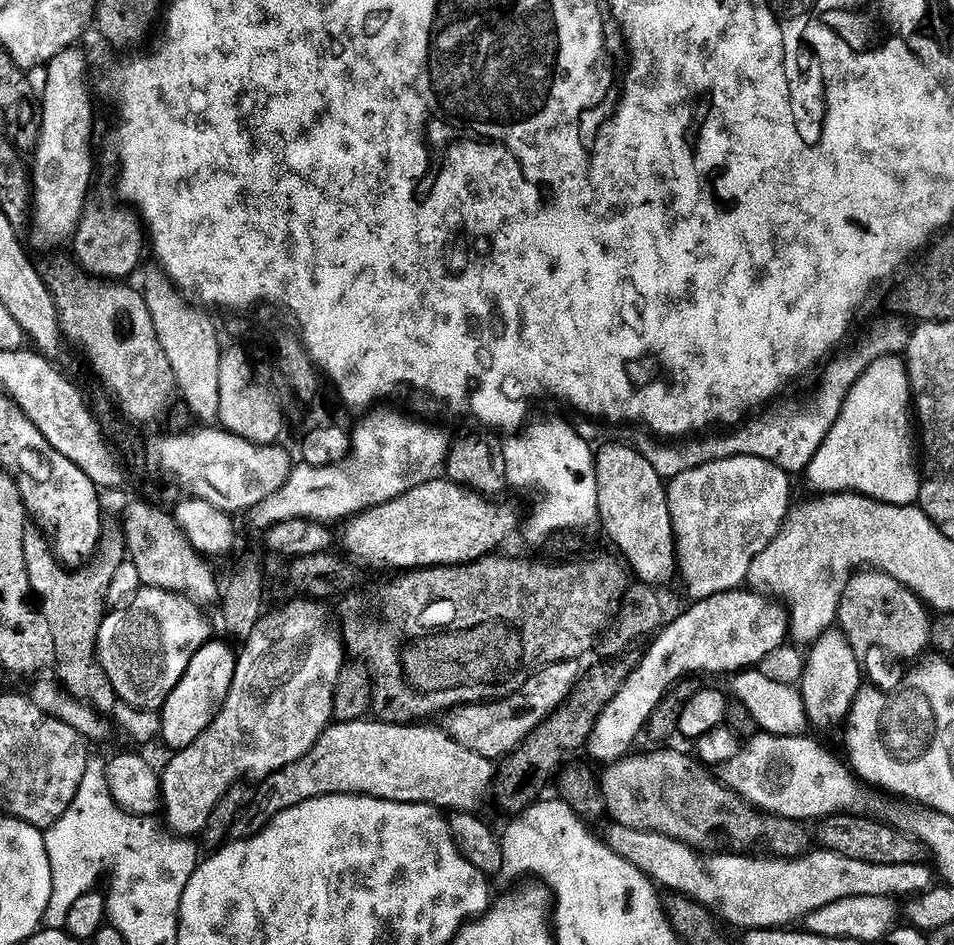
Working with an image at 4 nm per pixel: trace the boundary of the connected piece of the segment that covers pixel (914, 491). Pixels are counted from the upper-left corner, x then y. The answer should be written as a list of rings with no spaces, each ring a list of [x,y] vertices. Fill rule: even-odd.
[[[887,356],[878,362],[874,362],[862,374],[862,378],[858,378],[858,382],[854,382],[854,386],[850,390],[850,394],[846,398],[846,402],[842,406],[842,410],[838,414],[838,420],[834,422],[834,426],[814,454],[806,469],[806,477],[808,476],[808,484],[813,488],[816,494],[839,494],[842,492],[856,492],[860,496],[869,496],[872,500],[880,500],[883,504],[910,504],[915,505],[920,498],[920,482],[922,479],[921,469],[918,467],[918,452],[912,449],[912,428],[914,432],[914,420],[910,415],[910,405],[912,404],[912,387],[908,381],[908,366],[900,356]]]

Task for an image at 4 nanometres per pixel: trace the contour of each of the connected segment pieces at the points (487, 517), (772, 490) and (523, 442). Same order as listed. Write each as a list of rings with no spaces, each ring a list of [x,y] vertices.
[[[428,478],[418,487],[403,492],[401,496],[352,516],[345,523],[348,525],[344,528],[344,544],[354,559],[361,560],[364,564],[373,564],[376,568],[415,570],[446,564],[467,564],[489,555],[495,549],[492,547],[500,540],[496,533],[496,527],[500,524],[500,512],[492,504],[495,503],[491,499],[479,496],[447,478]]]
[[[735,456],[734,458],[722,458],[718,462],[710,462],[706,466],[698,466],[694,470],[686,470],[686,474],[678,474],[678,478],[667,481],[668,505],[670,506],[670,518],[672,529],[676,535],[676,562],[678,565],[678,576],[682,581],[688,583],[688,592],[692,595],[693,601],[710,598],[719,592],[728,592],[739,589],[748,579],[748,572],[755,565],[756,558],[764,555],[764,551],[772,545],[772,539],[779,534],[790,509],[793,507],[792,484],[789,473],[783,472],[777,464],[772,464],[762,458],[753,456]]]
[[[548,420],[529,423],[522,431],[515,433],[503,445],[506,463],[506,478],[509,487],[524,492],[534,492],[532,506],[522,522],[522,534],[526,541],[540,544],[558,532],[586,528],[599,521],[598,478],[595,451],[591,443],[581,438],[579,431],[562,420]]]

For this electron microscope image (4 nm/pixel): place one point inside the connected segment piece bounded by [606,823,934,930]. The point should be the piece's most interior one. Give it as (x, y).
(749, 893)

